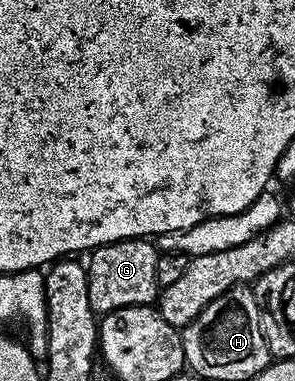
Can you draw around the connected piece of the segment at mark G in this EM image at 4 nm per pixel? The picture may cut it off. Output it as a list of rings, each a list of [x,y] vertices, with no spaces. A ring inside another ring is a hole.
[[[132,239],[100,245],[86,262],[89,279],[89,307],[97,315],[112,313],[125,307],[156,304],[161,292],[157,283],[157,259],[160,250],[150,240]]]

